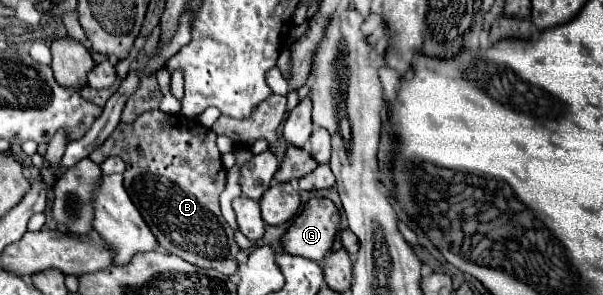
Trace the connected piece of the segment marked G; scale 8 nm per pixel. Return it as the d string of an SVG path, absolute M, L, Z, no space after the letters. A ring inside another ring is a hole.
M312 197L282 237L282 245L290 255L300 255L320 263L330 253L338 227L338 207L330 199Z

